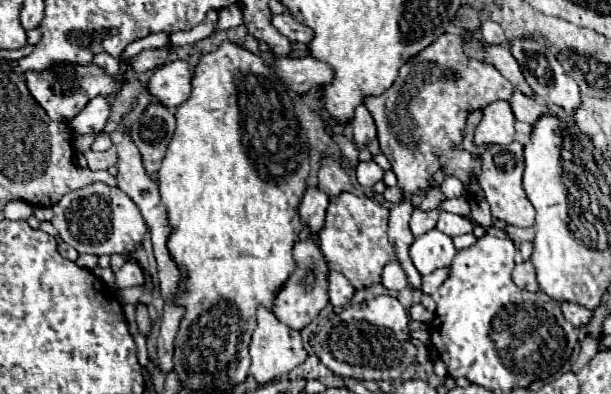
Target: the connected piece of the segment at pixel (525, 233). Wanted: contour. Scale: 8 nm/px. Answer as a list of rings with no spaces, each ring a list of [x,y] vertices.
[[[507,226],[505,232],[509,234],[509,238],[515,242],[515,244],[521,244],[525,240],[533,240],[535,238],[535,232],[533,228],[519,228],[519,226]]]

